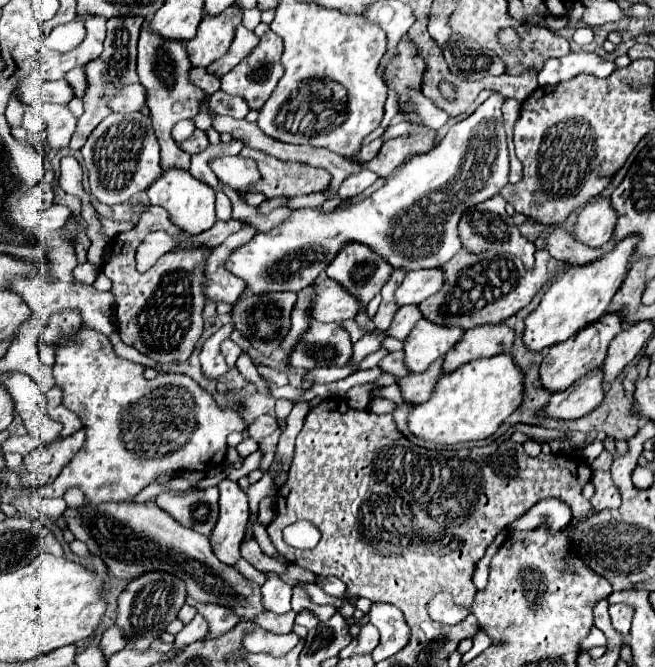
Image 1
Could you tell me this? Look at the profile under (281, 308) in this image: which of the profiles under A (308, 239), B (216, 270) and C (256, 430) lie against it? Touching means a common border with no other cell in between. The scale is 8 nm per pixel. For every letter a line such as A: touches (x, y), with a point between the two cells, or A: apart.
A: touches (269, 292)
B: touches (238, 296)
C: apart

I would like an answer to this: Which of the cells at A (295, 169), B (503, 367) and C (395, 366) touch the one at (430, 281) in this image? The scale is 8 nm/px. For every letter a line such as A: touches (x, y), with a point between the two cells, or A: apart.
A: apart
B: apart
C: apart

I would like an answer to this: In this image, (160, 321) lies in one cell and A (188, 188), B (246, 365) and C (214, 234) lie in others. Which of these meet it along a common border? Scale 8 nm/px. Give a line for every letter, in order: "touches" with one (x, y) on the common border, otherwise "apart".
A: touches (172, 220)
B: apart
C: touches (197, 245)

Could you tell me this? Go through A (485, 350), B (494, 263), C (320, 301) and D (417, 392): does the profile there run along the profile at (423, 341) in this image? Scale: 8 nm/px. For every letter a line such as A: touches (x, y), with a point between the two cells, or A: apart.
A: touches (454, 344)
B: touches (444, 325)
C: apart
D: touches (427, 367)

